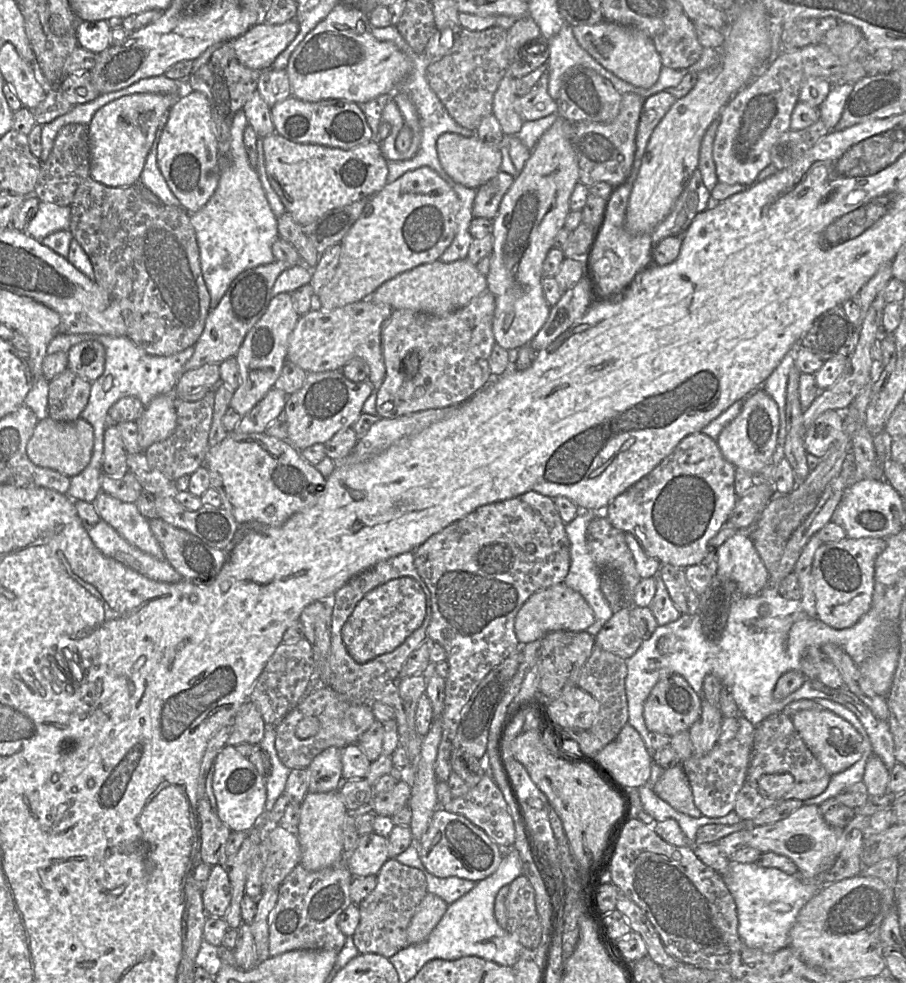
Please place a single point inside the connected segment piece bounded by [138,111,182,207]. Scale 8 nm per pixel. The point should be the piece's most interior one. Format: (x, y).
(151, 177)

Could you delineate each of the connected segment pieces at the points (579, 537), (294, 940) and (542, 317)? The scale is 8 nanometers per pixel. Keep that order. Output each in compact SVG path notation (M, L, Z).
M587 511L579 513L572 521L565 524L565 531L570 542L570 567L563 583L574 591L580 593L591 606L594 612L595 621L586 629L586 632L594 637L614 613L600 588L601 569L594 562L587 546L587 527L592 519L601 513L602 511Z
M345 861L318 871L309 871L300 863L297 864L279 886L276 905L269 915L270 957L292 950L324 949L340 952L346 936L340 931L337 921L338 916L352 903L350 883L353 878Z
M558 116L552 126L539 138L524 169L515 178L505 193L496 217L493 220L493 251L490 255L490 270L486 275L487 289L495 299L493 334L495 343L506 350L520 348L530 343L546 322L551 306L542 289L542 267L553 241L571 211L569 200L579 183L579 165L572 146L575 124Z

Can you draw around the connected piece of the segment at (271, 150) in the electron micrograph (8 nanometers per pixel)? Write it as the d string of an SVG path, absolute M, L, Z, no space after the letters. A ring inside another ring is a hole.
M273 132L263 138L268 181L295 222L307 225L325 213L370 198L387 183L388 162L374 141L343 150L292 142Z

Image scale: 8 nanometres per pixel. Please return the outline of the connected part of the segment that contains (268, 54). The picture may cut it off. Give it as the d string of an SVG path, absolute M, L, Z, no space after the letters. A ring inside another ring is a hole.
M291 19L281 25L257 23L233 41L238 61L253 70L271 68L299 31L298 22Z

